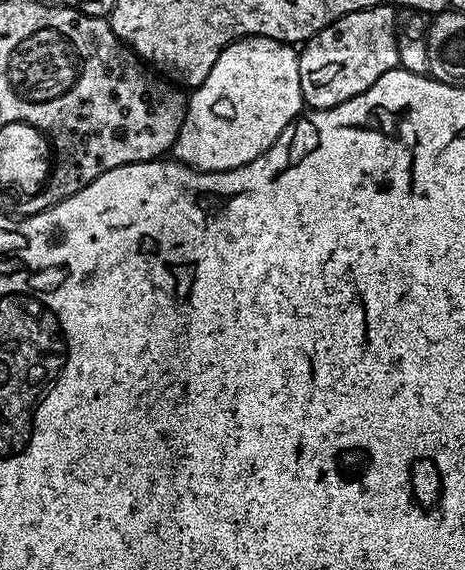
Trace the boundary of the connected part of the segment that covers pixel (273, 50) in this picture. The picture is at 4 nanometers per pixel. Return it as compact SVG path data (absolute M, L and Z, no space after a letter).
M242 37L225 46L209 75L192 93L187 97L187 114L173 157L206 173L253 163L305 109L296 46L268 37Z

